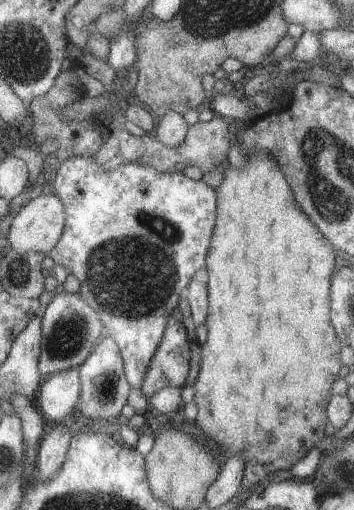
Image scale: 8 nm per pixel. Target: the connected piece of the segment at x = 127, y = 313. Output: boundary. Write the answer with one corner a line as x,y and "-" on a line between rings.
72,155
60,163
55,163
56,175
53,179
53,189
59,201
63,203
65,212
64,227
61,237
53,246
53,249
46,253
46,256
53,261
54,265
62,265
67,273
71,273
77,281
80,281
78,290
79,297
97,313
101,323
103,323
104,334
109,335
119,347
121,359
124,367
125,379
127,379
130,387
141,389
145,371
149,367
151,357
157,349
157,345
163,337
167,319
171,316
171,311
177,307
179,297
184,294
188,287
193,273
203,267
203,259
205,259
205,251
209,247
209,239
213,231
213,224
216,218
216,193
209,185
206,185
201,179
195,181
188,178
183,172
181,173
159,173
151,167
139,165
139,163
123,163
117,169
105,171
91,157
81,157

